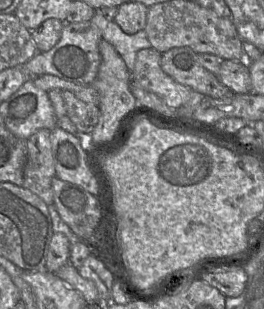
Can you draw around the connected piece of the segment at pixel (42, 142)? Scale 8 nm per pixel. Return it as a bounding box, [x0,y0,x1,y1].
[22,128,56,205]

